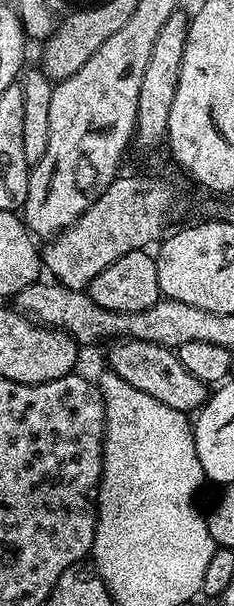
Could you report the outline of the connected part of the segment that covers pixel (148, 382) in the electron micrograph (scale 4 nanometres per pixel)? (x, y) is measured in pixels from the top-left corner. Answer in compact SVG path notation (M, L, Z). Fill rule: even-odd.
M124 338L114 342L109 351L108 370L114 371L127 385L147 393L147 397L155 397L155 401L163 401L176 411L196 413L205 405L211 391L199 377L191 377L187 369L179 361L176 350L164 347L161 343L152 343L142 339Z

